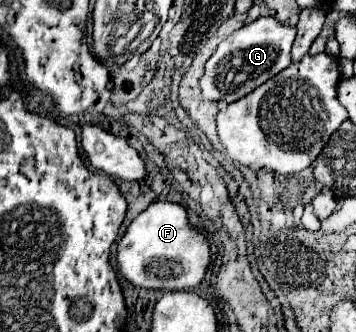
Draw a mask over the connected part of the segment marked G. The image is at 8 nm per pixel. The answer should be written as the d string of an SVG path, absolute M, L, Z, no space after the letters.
M260 17L256 21L252 21L250 25L244 25L242 29L234 31L232 35L228 35L216 49L216 53L210 57L212 61L206 63L206 71L202 77L202 89L204 95L214 99L222 95L222 91L214 91L212 85L220 85L216 81L220 69L220 61L236 61L236 95L248 95L250 91L254 91L256 87L260 87L264 81L272 79L276 73L280 73L282 69L286 69L292 63L290 57L290 49L296 37L296 27L286 25L286 23L278 23L274 17Z

